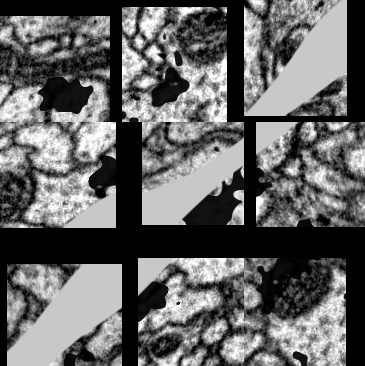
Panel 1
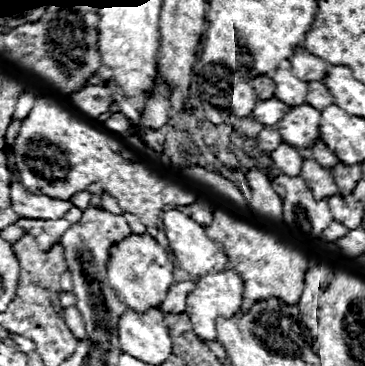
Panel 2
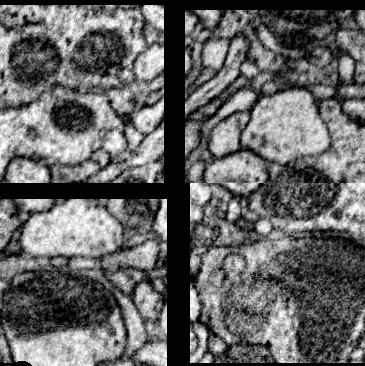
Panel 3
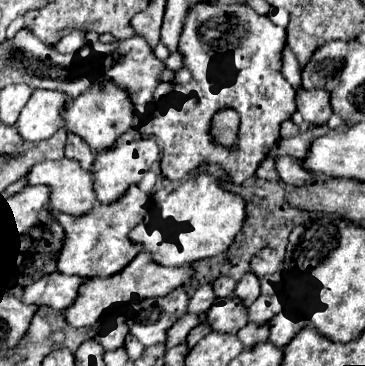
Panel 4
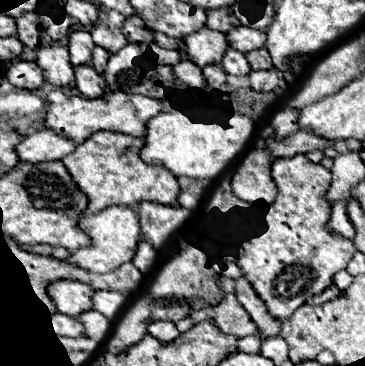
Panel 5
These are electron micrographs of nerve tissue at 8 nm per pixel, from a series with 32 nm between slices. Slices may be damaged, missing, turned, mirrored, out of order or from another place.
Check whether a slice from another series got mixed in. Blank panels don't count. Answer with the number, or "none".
3

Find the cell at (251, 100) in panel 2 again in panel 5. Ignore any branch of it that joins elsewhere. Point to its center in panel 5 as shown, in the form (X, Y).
(263, 80)

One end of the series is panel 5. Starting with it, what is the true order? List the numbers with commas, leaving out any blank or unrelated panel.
5, 4, 2, 1

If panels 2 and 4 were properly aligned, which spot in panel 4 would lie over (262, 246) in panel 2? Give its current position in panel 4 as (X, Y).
(113, 235)

